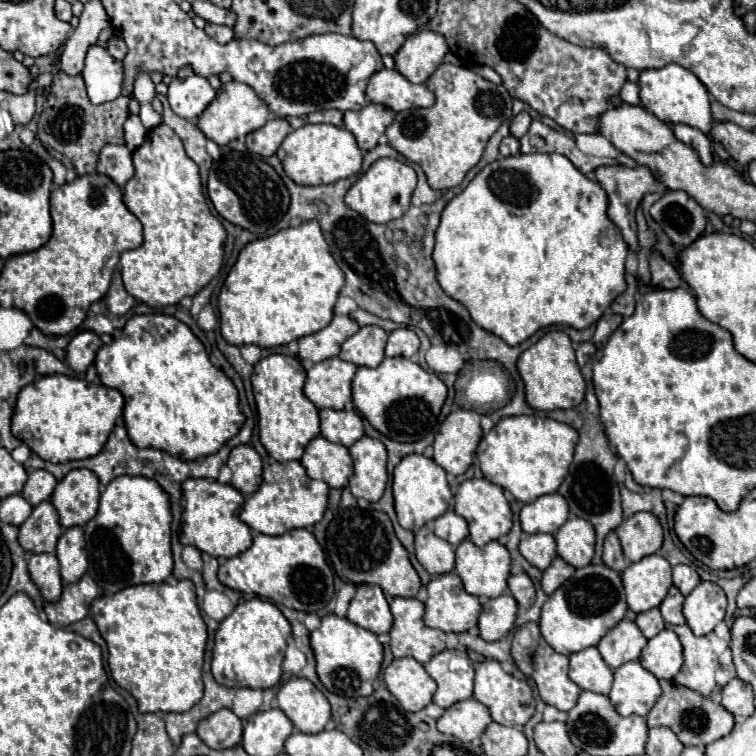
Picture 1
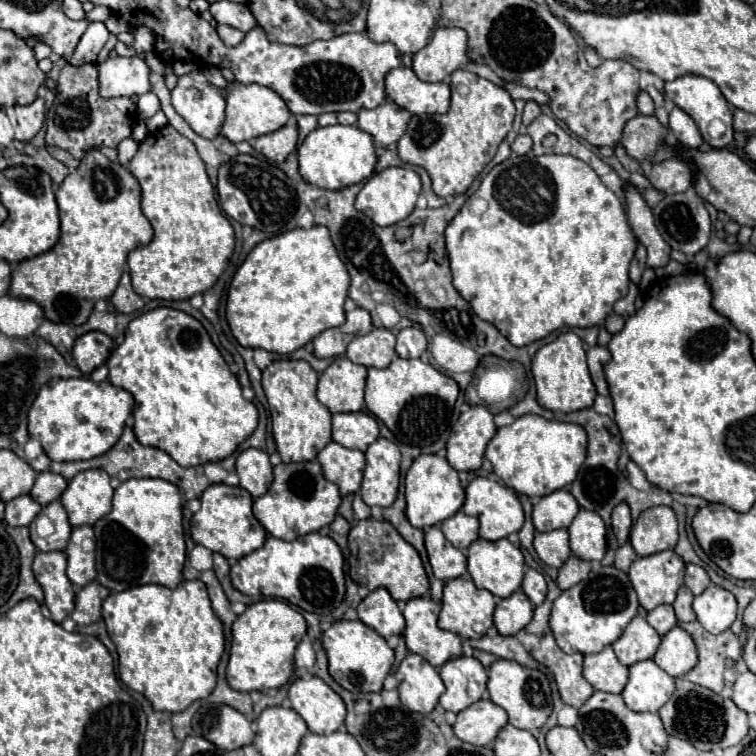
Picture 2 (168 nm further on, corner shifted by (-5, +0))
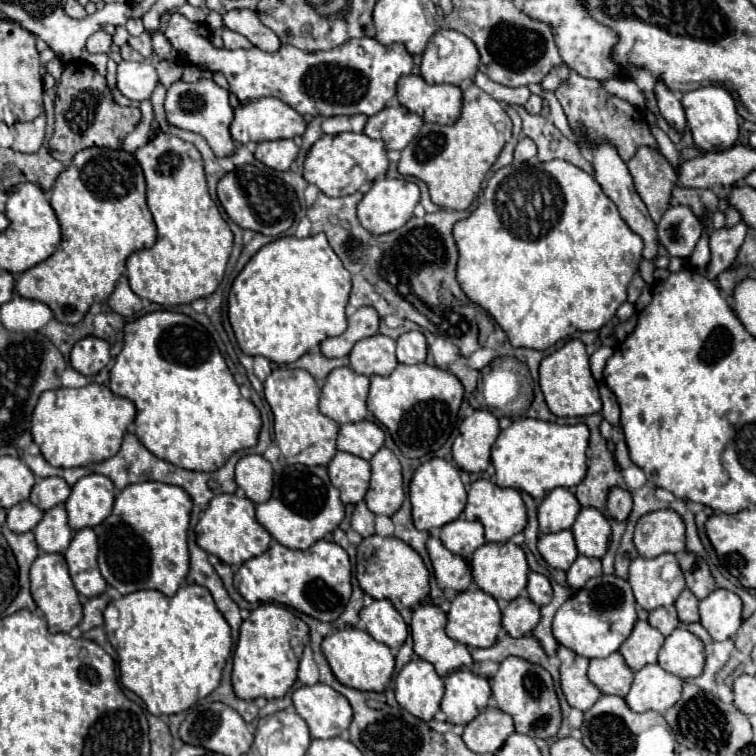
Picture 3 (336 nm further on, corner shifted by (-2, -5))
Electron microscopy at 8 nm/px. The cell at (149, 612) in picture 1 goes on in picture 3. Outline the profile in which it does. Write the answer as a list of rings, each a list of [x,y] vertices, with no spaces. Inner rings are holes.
[[[182,584],[172,598],[158,590],[138,590],[120,600],[112,600],[104,610],[104,628],[110,644],[118,652],[120,682],[142,698],[154,716],[184,712],[194,702],[206,698],[220,684],[222,668],[232,652],[230,626],[216,608],[210,592],[198,584]]]

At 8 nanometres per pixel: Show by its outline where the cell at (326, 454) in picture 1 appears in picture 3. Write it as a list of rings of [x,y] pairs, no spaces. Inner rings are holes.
[[[336,452],[326,466],[330,482],[340,490],[344,504],[356,504],[364,498],[370,482],[370,464],[348,452]]]

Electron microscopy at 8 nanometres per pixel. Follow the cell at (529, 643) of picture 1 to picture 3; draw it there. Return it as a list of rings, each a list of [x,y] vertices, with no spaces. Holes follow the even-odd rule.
[[[558,646],[556,656],[560,658],[560,684],[568,704],[578,710],[588,710],[602,696],[586,676],[588,658],[578,656],[564,646]]]

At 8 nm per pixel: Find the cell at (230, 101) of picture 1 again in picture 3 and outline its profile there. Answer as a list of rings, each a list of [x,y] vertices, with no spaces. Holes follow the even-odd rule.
[[[258,98],[250,102],[240,102],[234,108],[234,120],[230,124],[230,134],[238,144],[294,138],[294,136],[302,136],[304,130],[306,130],[304,118],[278,98]]]

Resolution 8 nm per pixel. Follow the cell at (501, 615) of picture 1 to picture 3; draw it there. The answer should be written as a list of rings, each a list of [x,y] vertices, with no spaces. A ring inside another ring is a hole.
[[[528,596],[514,598],[502,610],[502,626],[514,638],[530,634],[538,624],[538,620],[540,620],[540,606],[536,606]]]

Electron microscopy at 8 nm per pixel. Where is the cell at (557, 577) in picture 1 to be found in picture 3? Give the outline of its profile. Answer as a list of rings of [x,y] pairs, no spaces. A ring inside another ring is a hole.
[[[578,556],[574,560],[574,564],[568,570],[568,588],[572,588],[574,592],[578,588],[582,588],[582,584],[586,584],[590,578],[600,576],[602,568],[600,568],[600,560],[598,558],[586,558],[586,556]]]

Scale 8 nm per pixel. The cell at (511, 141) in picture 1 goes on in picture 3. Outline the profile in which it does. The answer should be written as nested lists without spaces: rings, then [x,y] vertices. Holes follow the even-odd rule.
[[[522,138],[518,144],[516,144],[516,150],[514,150],[514,158],[520,160],[520,162],[526,162],[530,158],[536,156],[536,144],[530,140],[530,138]]]

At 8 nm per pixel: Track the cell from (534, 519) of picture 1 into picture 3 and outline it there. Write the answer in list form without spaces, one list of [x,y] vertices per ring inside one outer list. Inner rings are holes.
[[[554,488],[538,506],[538,524],[542,534],[552,534],[572,528],[580,504],[576,496],[566,488]]]

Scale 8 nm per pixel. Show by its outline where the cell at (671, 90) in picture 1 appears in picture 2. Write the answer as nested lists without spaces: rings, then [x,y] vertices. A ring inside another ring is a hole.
[[[685,75],[685,77],[665,83],[665,91],[667,91],[667,97],[671,97],[677,107],[681,107],[687,115],[691,115],[695,119],[695,123],[701,131],[701,137],[711,147],[723,149],[725,145],[729,145],[733,141],[733,111],[731,111],[727,99],[723,97],[723,93],[719,91],[719,87],[711,79],[699,77],[699,75]]]

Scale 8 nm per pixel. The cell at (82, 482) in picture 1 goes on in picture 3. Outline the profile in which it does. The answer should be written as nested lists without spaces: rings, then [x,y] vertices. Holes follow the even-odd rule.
[[[88,474],[80,478],[72,486],[72,494],[66,500],[66,512],[68,512],[68,524],[72,530],[82,530],[82,528],[94,528],[98,526],[106,516],[110,516],[114,504],[114,484],[108,476],[102,474]]]

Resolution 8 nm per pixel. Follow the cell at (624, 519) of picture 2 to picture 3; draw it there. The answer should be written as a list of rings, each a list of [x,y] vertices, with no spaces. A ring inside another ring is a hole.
[[[612,488],[610,496],[608,496],[608,504],[606,504],[608,516],[614,518],[616,522],[626,522],[630,510],[632,510],[632,498],[630,498],[630,494],[626,490]]]

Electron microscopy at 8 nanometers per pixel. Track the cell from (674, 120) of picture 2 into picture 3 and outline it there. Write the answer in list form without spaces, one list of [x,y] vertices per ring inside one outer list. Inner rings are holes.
[[[662,82],[656,84],[656,90],[654,92],[656,92],[660,114],[666,118],[666,122],[676,132],[684,132],[686,130],[686,116],[684,116],[684,108],[682,108],[680,100]]]

